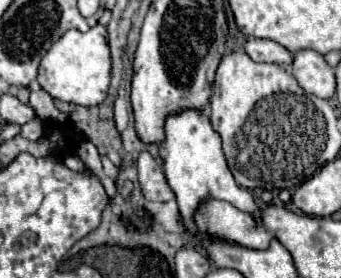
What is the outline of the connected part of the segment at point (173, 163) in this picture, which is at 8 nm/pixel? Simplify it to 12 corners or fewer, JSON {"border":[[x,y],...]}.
{"border":[[204,110],[166,118],[164,174],[186,232],[204,198],[258,218]]}

